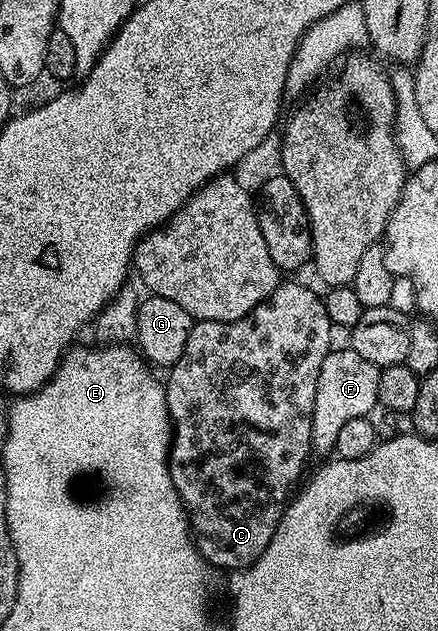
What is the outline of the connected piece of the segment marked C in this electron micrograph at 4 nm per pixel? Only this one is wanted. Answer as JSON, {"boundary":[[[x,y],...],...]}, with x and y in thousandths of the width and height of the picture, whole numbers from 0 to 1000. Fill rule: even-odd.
{"boundary":[[[642,447],[596,482],[580,485],[580,491],[571,491],[571,498],[562,498],[553,504],[525,510],[445,509],[434,523],[434,536],[425,536],[425,555],[416,555],[416,567],[406,567],[406,574],[397,574],[393,582],[381,585],[379,637],[384,639],[384,659],[393,666],[393,715],[384,718],[384,750],[406,777],[411,794],[420,799],[420,810],[429,813],[436,842],[445,845],[447,870],[486,902],[548,900],[548,903],[564,903],[582,887],[596,886],[603,876],[619,870],[632,854],[630,835],[639,830],[639,816],[646,811],[651,816],[651,794],[660,791],[662,781],[678,772],[676,759],[685,753],[689,753],[687,756],[696,753],[694,740],[703,735],[703,723],[715,721],[717,624],[726,618],[726,593],[735,586],[735,574],[749,566],[763,545],[758,526],[763,528],[763,515],[744,498],[744,485],[728,461],[721,464],[717,458],[701,456],[694,450]]]}

